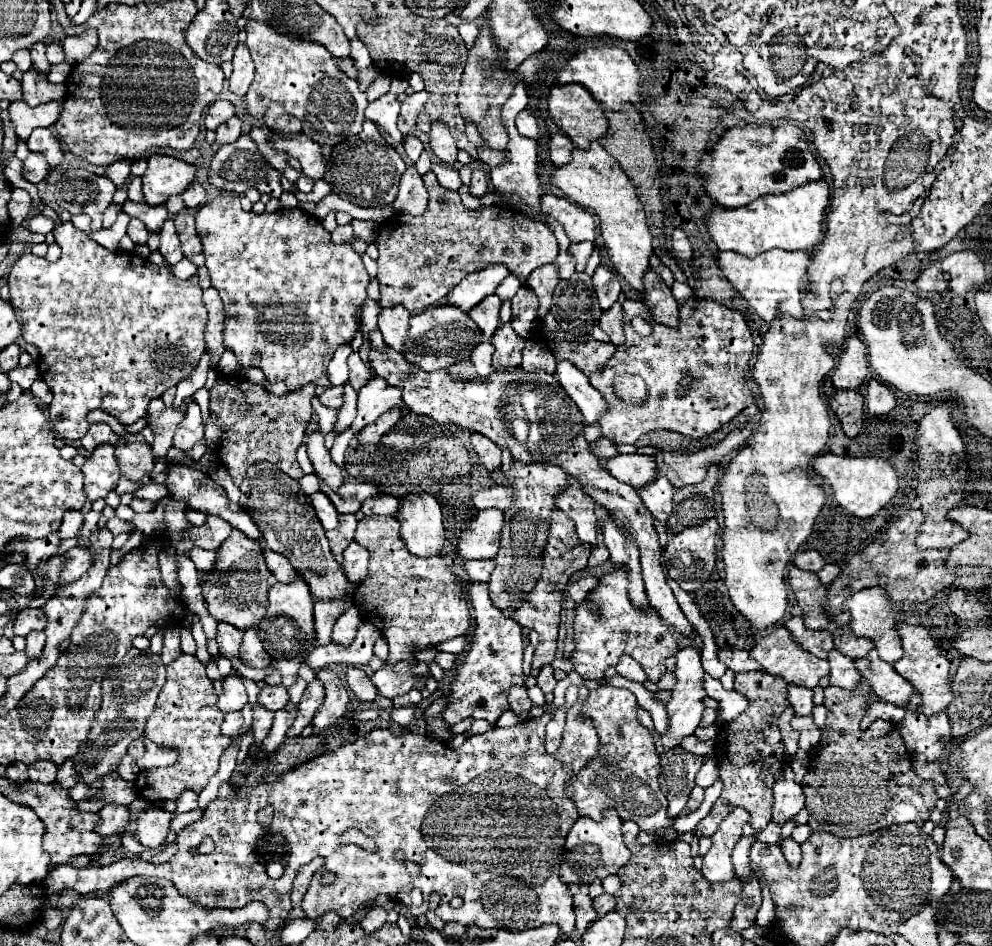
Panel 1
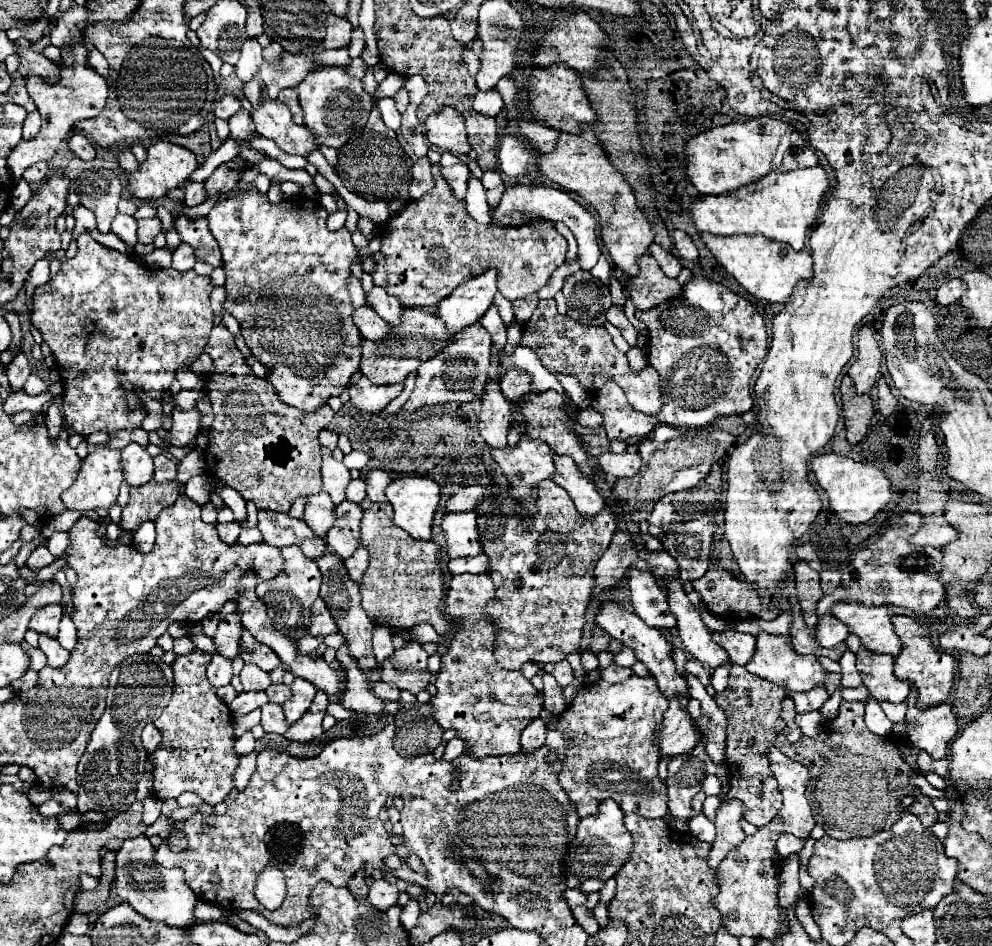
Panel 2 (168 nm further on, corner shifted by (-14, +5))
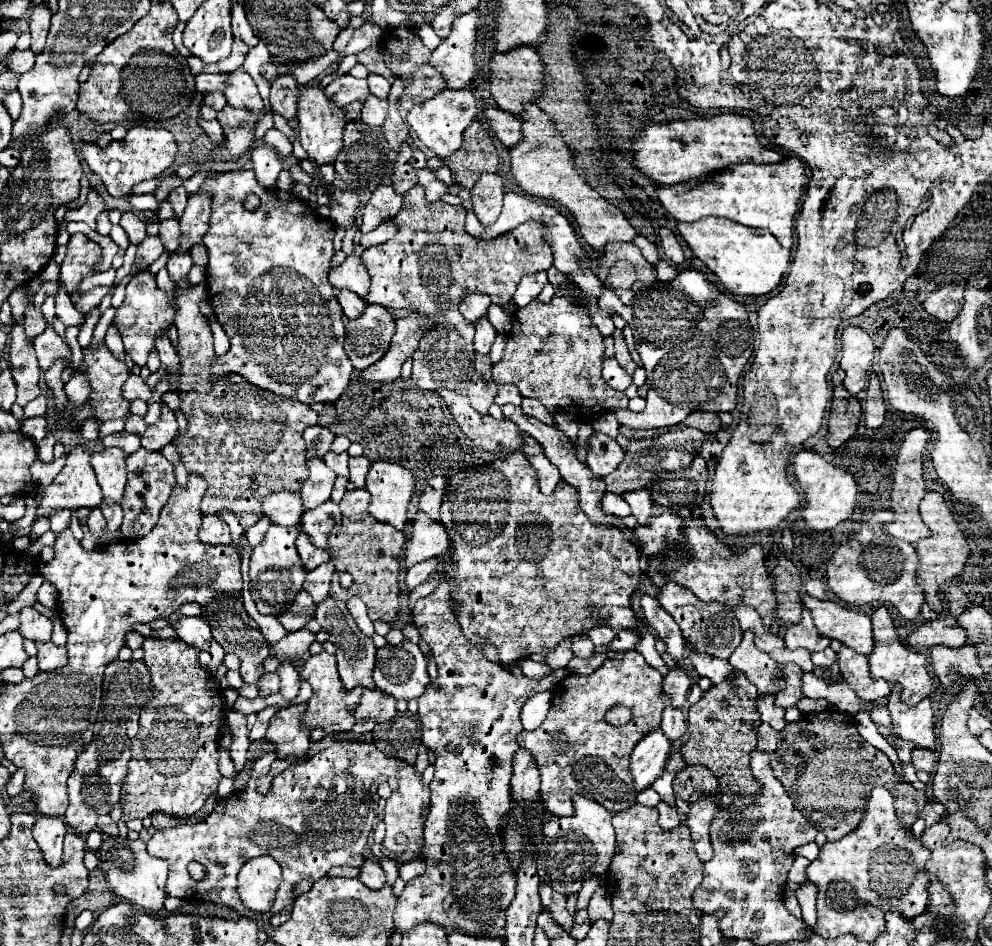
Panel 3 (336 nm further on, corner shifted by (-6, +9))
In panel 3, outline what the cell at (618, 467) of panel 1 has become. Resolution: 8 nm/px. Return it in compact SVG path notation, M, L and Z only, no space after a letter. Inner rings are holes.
M593 433L589 439L589 453L587 453L587 467L593 471L593 475L605 477L617 469L617 465L625 459L625 451L617 445L615 439Z

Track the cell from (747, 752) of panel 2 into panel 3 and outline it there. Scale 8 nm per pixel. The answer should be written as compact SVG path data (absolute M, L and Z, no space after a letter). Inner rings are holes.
M733 671L725 681L713 685L687 713L687 741L681 747L687 763L701 763L713 771L721 793L731 793L753 801L759 795L759 785L751 775L749 753L757 745L757 729L761 725L757 711L757 687L741 671Z

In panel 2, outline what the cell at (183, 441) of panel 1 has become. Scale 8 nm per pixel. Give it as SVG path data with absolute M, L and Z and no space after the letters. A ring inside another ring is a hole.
M173 407L171 409L171 419L173 419L173 425L169 429L169 443L173 447L183 447L187 445L197 433L199 433L199 421L201 421L201 415L197 409L179 409L179 407Z

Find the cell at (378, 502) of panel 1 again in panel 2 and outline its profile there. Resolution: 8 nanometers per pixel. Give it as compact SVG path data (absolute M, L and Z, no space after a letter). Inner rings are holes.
M371 469L365 475L365 483L367 483L367 497L375 503L375 501L387 501L385 497L385 487L391 483L391 477L381 471L381 469Z

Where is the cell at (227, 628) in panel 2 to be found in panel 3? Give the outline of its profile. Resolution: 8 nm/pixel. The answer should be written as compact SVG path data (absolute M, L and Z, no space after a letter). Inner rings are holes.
M183 617L173 627L177 629L177 635L185 643L189 643L201 651L209 649L213 635L211 635L211 625L209 625L207 617Z

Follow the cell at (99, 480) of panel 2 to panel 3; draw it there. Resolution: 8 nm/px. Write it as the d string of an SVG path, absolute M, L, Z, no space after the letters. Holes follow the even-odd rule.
M79 445L71 449L65 467L61 473L55 477L55 481L43 491L41 503L37 507L37 519L39 517L49 517L53 511L63 511L63 509L81 509L81 507L97 507L103 503L103 493L97 483L97 475L91 467L91 449L85 445Z

